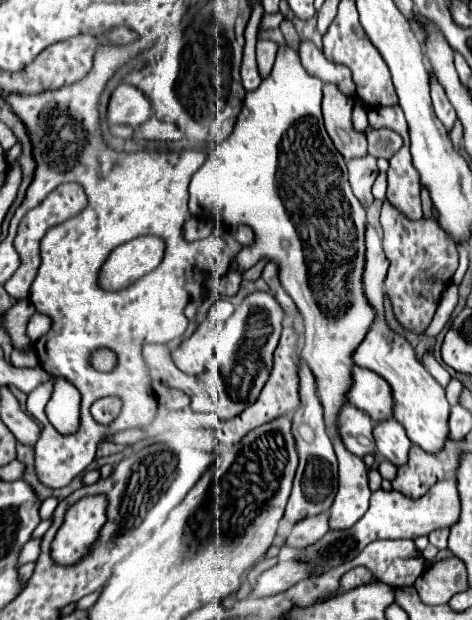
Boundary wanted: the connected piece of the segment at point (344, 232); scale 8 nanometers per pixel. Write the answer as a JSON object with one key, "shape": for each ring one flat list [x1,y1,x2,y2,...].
{"shape":[[279,46,271,74,257,90,247,92,233,134,221,142,209,154,205,164,193,174,189,188,189,210,191,214,197,214,199,208,205,208,229,226,245,224,255,232,253,244,237,254,239,272,255,266,261,258,267,258,279,266,279,282,293,298,305,322,301,358,315,374,317,392,325,408,327,432,339,460,339,488,331,506,329,528,345,530,367,512,371,490,367,486,367,466,359,456,349,456,349,452,337,444,337,436,333,436,333,424,329,424,329,420,333,420,333,412,345,404,345,390,349,390,353,368,351,354,353,348,365,338,375,312,369,308,365,294,361,292,361,272,365,264,363,234,367,218,359,200,351,192,345,160,335,150,325,130,321,116,321,88,323,82,301,66,297,52,289,46]]}

